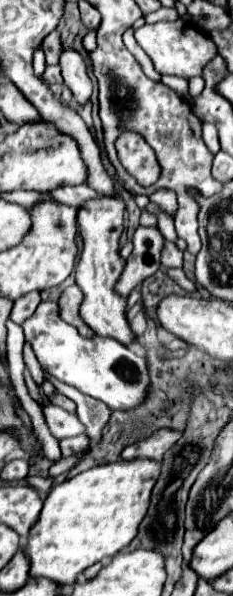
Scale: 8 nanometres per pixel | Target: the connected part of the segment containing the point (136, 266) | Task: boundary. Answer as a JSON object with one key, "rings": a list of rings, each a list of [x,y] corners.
{"rings":[[[138,227],[134,233],[134,251],[128,257],[126,269],[116,283],[116,291],[124,297],[140,285],[146,277],[154,275],[160,269],[160,253],[164,249],[164,237],[158,227]]]}

